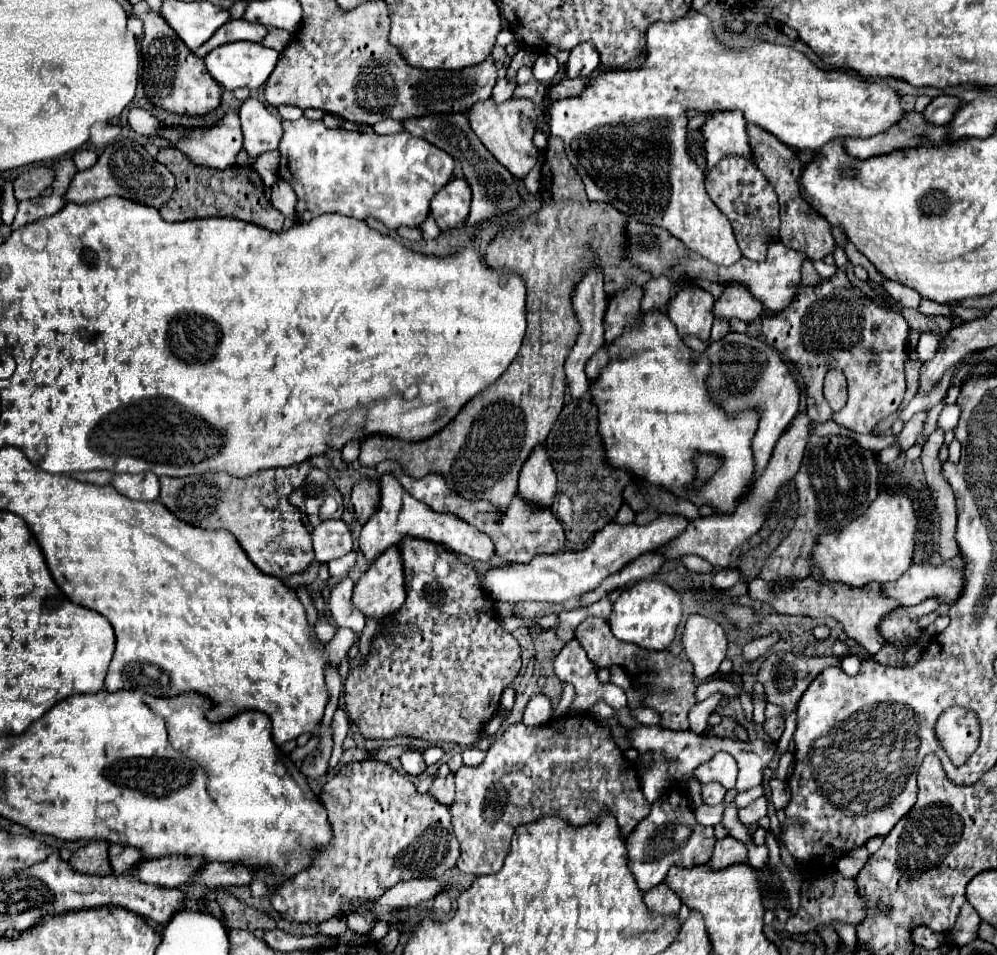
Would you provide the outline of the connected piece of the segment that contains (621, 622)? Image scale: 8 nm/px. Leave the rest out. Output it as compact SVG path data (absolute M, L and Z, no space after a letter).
M640 580L618 596L618 600L612 606L608 624L618 640L634 642L648 650L664 650L672 642L680 620L682 620L680 594L664 582Z

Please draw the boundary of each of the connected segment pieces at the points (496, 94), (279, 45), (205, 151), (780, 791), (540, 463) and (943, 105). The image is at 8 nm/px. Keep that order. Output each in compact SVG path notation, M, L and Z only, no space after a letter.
M508 78L498 80L496 86L494 86L494 90L492 90L492 100L494 100L496 104L508 100L508 98L512 96L514 88L516 88L516 80L508 80Z
M270 30L270 32L266 34L266 38L262 40L262 44L268 46L268 48L274 48L274 50L278 50L278 52L282 52L282 50L288 46L290 38L292 38L292 34L288 34L288 32L284 32L284 30Z
M226 114L216 126L208 130L164 130L164 134L178 150L182 150L198 166L230 168L236 162L236 154L242 148L242 128L238 114Z
M770 778L768 784L770 784L770 790L772 790L772 802L774 802L774 806L778 810L782 810L788 804L788 800L790 800L790 794L786 790L786 784L780 782L780 780L776 780L776 778Z
M538 444L520 470L518 494L532 504L552 506L554 492L556 492L556 472L548 462L544 444Z
M938 96L934 98L926 110L922 112L926 122L932 124L932 126L942 126L942 124L948 124L956 112L956 108L962 104L960 98L954 98L954 96Z

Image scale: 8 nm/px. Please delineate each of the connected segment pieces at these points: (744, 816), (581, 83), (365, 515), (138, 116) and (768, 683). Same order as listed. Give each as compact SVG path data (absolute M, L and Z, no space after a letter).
M760 796L758 800L754 800L750 806L742 808L738 812L738 818L742 824L750 826L750 824L756 824L758 820L762 820L764 816L768 816L768 798L766 796Z
M574 78L574 80L562 80L550 90L550 98L554 100L564 100L564 98L574 98L576 94L582 94L588 86L588 78Z
M358 480L352 488L352 504L356 512L356 520L360 524L366 524L366 520L372 516L372 512L378 508L378 482L372 480Z
M132 108L132 110L130 110L128 122L130 122L132 130L138 132L138 134L158 134L158 132L160 132L158 120L156 120L150 112L140 110L140 108Z
M772 652L758 670L768 702L780 704L786 712L794 710L810 682L826 668L826 658L808 660L802 654Z

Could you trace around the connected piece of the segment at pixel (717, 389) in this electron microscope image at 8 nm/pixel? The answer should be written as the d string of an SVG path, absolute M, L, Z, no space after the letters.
M728 332L722 340L710 342L704 350L704 354L710 360L710 374L706 378L706 388L710 392L710 398L730 416L736 416L744 410L758 410L760 422L758 430L752 438L752 452L754 452L754 476L752 482L764 472L768 466L768 460L774 452L774 446L798 414L798 402L800 402L800 390L790 374L786 362L774 352L768 344L760 342L758 338L750 338L748 334L736 334Z

